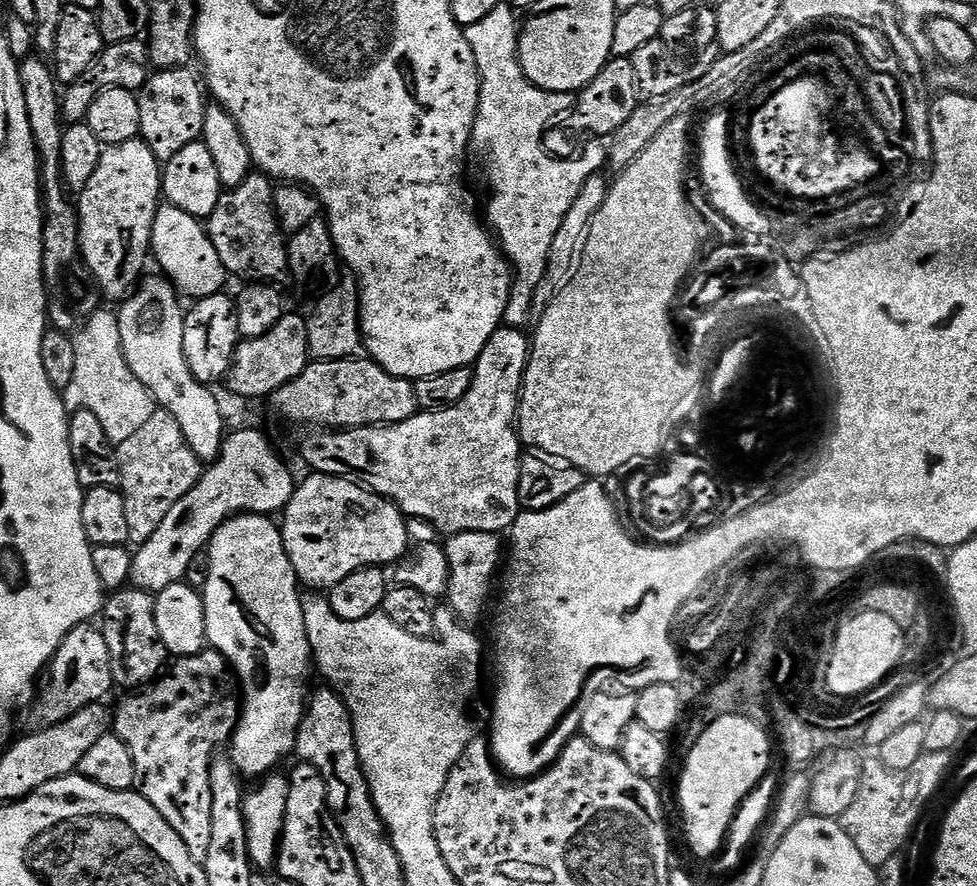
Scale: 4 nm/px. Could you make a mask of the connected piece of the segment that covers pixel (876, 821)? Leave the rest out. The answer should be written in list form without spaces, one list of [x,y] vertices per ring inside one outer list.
[[[951,751],[925,752],[922,758],[918,758],[918,762],[914,762],[914,766],[910,766],[910,770],[890,770],[878,758],[863,761],[858,795],[854,797],[850,810],[840,816],[838,823],[846,830],[850,842],[858,846],[866,862],[879,866],[901,851],[908,825],[917,817],[917,808],[935,788],[940,772],[953,765],[952,757]]]

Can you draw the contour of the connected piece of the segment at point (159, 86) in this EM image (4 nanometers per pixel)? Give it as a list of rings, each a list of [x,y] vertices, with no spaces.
[[[191,67],[157,71],[149,75],[148,81],[138,93],[139,139],[144,140],[150,150],[154,150],[157,160],[161,162],[174,158],[174,154],[203,137],[209,101],[201,77],[197,73],[196,77],[192,71]]]

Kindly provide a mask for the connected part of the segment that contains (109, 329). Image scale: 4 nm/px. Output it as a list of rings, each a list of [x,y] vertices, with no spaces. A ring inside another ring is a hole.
[[[106,308],[97,309],[95,315],[75,335],[74,342],[77,365],[74,366],[73,381],[62,392],[64,407],[70,414],[88,410],[96,415],[112,444],[119,445],[131,438],[142,426],[145,426],[158,409],[153,396],[130,370],[130,366],[125,360],[121,346],[119,315],[113,311],[112,313],[106,311]]]

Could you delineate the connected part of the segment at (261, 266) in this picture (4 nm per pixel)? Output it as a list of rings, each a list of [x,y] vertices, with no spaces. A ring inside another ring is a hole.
[[[248,176],[240,188],[225,191],[214,214],[206,218],[208,237],[214,242],[214,250],[218,250],[218,258],[222,258],[222,266],[226,266],[229,277],[244,280],[240,282],[275,285],[280,282],[276,280],[289,275],[289,237],[276,217],[273,191],[274,184],[269,177]]]

